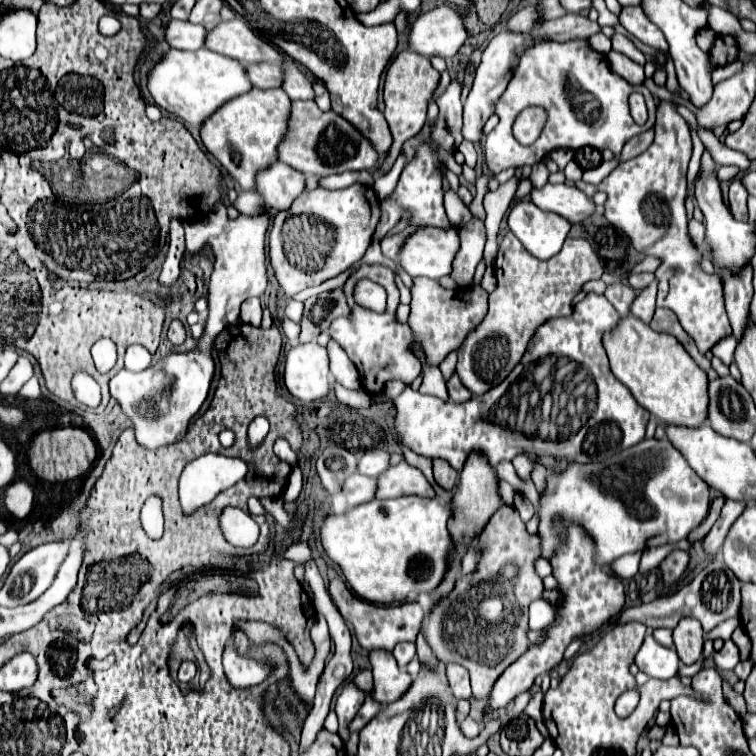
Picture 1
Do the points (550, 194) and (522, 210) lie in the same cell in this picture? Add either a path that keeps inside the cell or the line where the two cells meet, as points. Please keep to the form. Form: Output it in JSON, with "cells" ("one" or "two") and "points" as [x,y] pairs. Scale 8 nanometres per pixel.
{"cells":"two","points":[[529,197],[539,209],[561,215],[561,217],[564,217],[573,225]]}

